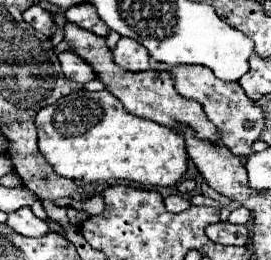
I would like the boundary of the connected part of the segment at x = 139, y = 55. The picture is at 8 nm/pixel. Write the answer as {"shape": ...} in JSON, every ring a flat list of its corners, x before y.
{"shape":[[121,37,117,47,113,49,113,61,127,71,147,71,149,59,149,51,143,45,139,45,139,41,129,37]]}

